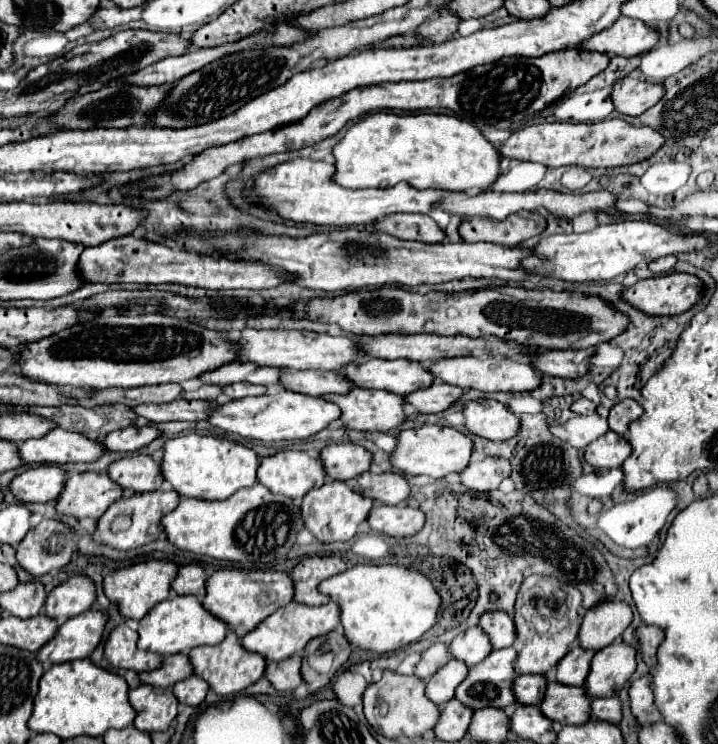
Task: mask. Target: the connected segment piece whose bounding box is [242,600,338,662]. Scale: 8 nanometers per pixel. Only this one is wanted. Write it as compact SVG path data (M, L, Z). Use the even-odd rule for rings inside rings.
M290 602L282 608L278 608L272 616L268 616L262 624L258 624L252 632L248 632L242 638L242 648L246 648L248 652L256 652L260 656L264 656L266 660L286 660L292 654L298 654L304 650L304 646L316 638L322 636L326 632L332 632L334 628L338 628L338 604L328 602L326 606L306 606L300 602Z

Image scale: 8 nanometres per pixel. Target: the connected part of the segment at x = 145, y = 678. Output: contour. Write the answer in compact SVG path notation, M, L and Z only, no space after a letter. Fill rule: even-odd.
M178 654L178 656L166 656L160 664L160 668L150 670L150 672L142 672L140 674L140 682L142 684L150 684L156 688L172 688L176 682L192 676L192 664L188 660L186 654Z

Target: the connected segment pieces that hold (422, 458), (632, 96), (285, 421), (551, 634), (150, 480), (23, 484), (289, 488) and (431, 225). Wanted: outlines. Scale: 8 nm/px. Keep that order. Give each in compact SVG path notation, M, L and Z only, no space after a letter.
M426 424L418 430L414 430L414 428L402 430L396 438L398 438L398 444L390 452L390 464L398 472L404 472L410 476L428 474L432 478L444 478L446 474L462 472L470 462L470 454L472 454L470 438L454 428L448 428L448 426Z
M622 78L612 88L612 102L620 114L626 116L640 116L650 106L658 104L666 94L662 84L652 84L636 78Z
M276 390L274 394L230 400L226 404L212 406L208 424L224 432L238 434L242 438L252 438L252 440L262 440L262 442L280 442L280 440L308 438L324 430L330 422L338 418L340 418L340 408L332 402L326 402L324 398L302 396L298 392L288 392L288 390Z
M528 576L516 598L516 638L522 642L518 650L518 658L514 668L518 674L546 674L550 668L562 660L568 652L570 644L578 638L578 608L582 606L582 594L570 586L560 582L554 576Z
M126 456L114 464L108 466L108 476L112 482L116 482L122 488L128 488L132 492L150 492L158 490L164 482L158 462L154 462L150 456Z
M50 464L32 466L10 482L10 492L22 504L52 502L62 492L64 480L66 480L66 472L58 466L50 466Z
M298 450L266 456L258 466L258 482L270 488L270 492L292 500L300 500L308 490L322 486L324 480L326 472L318 458L310 458L306 452Z
M426 214L388 216L388 220L376 222L376 230L396 236L400 240L418 240L428 244L438 244L446 238L442 228Z

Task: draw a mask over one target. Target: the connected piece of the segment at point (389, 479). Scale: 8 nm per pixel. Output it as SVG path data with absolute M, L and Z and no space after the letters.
M362 472L362 476L356 478L356 488L362 496L368 496L374 502L382 504L400 504L410 494L410 484L402 474L396 472Z

